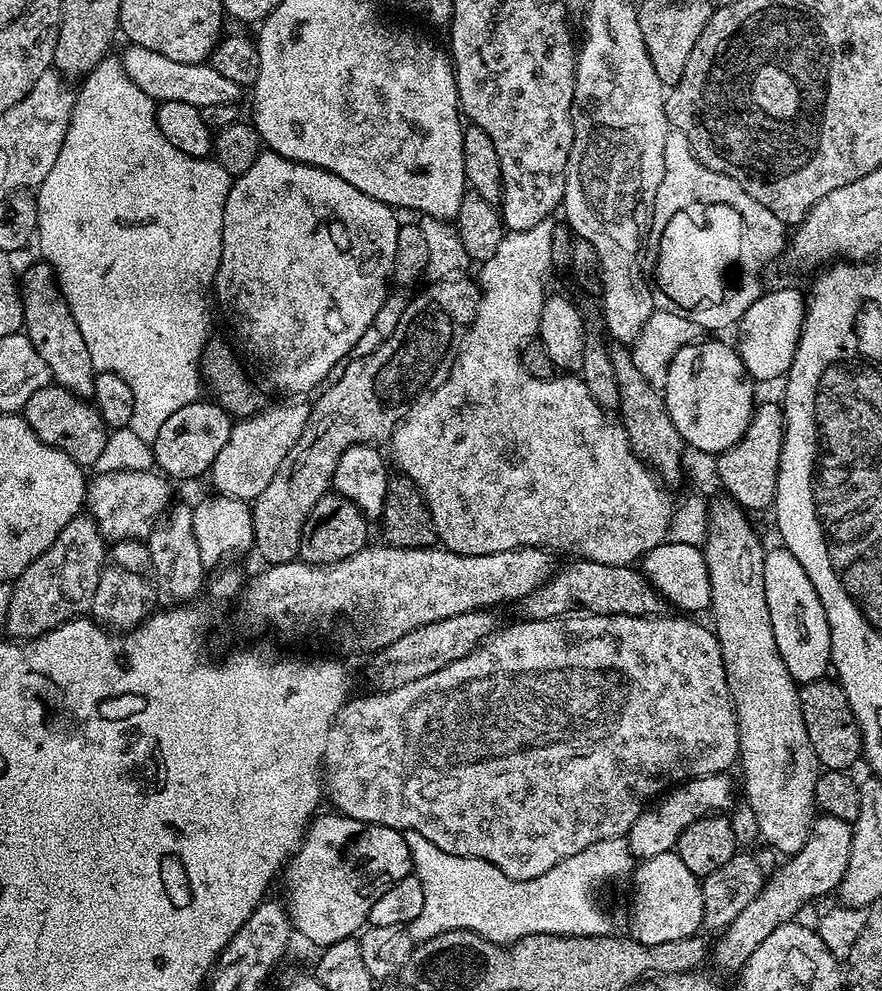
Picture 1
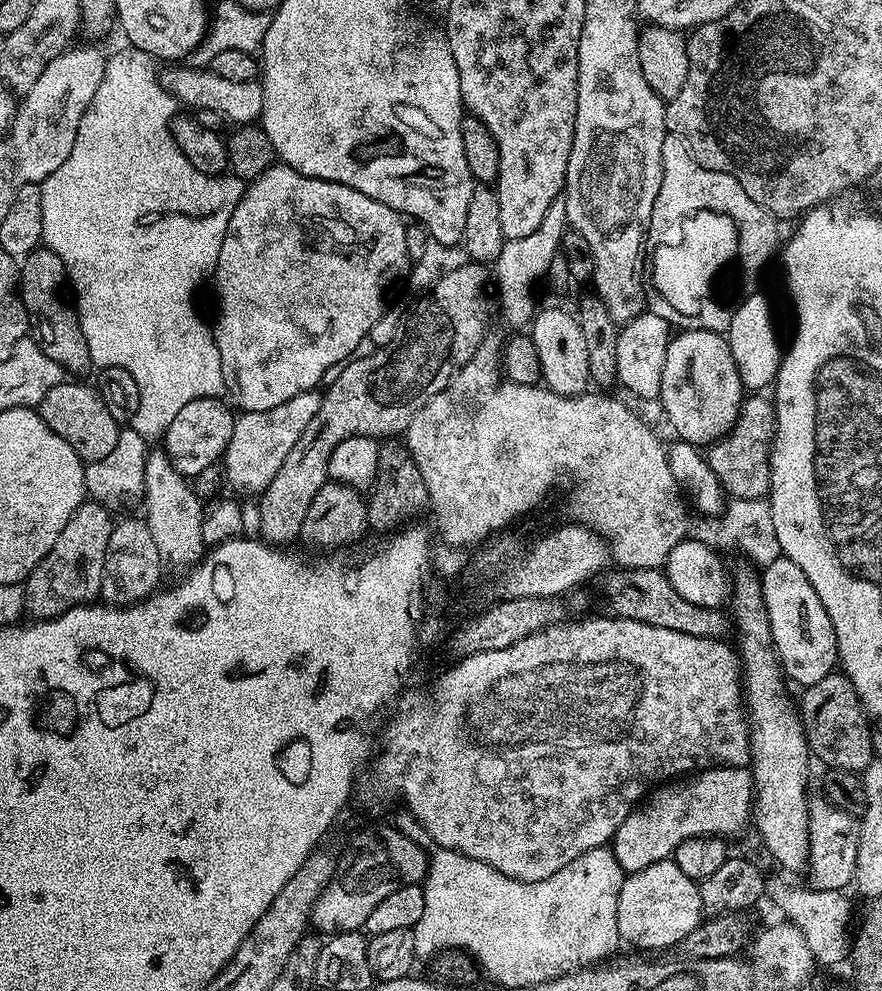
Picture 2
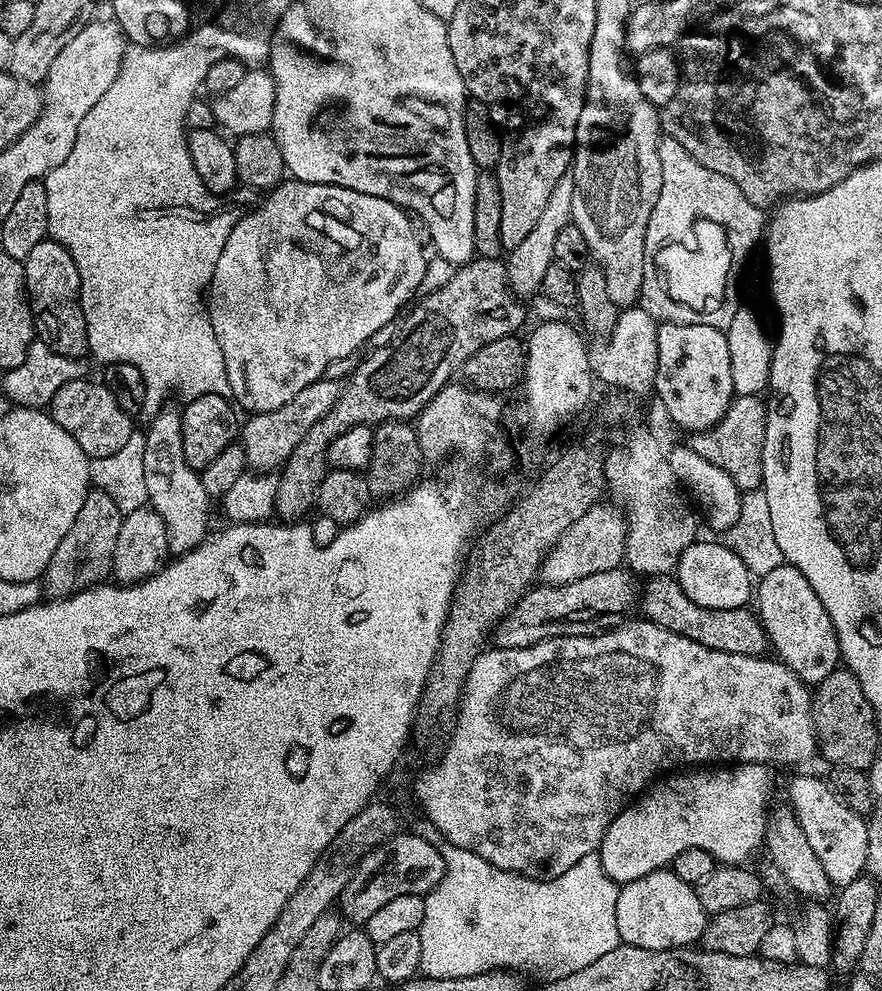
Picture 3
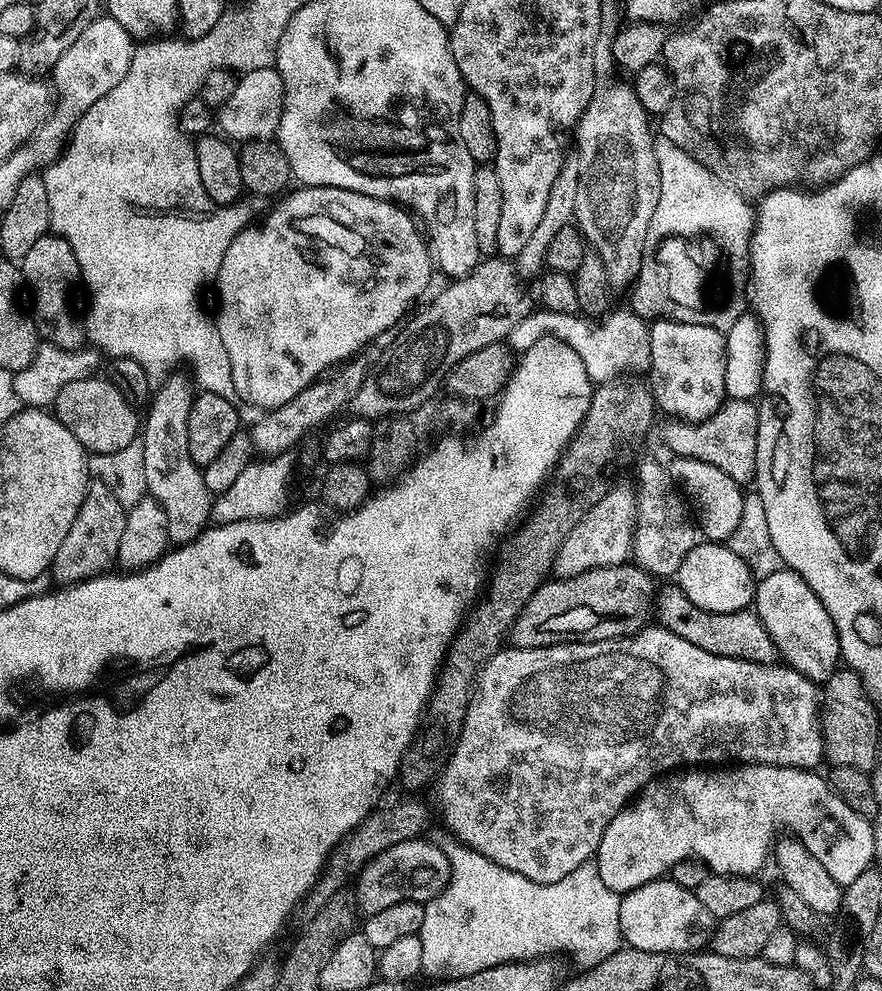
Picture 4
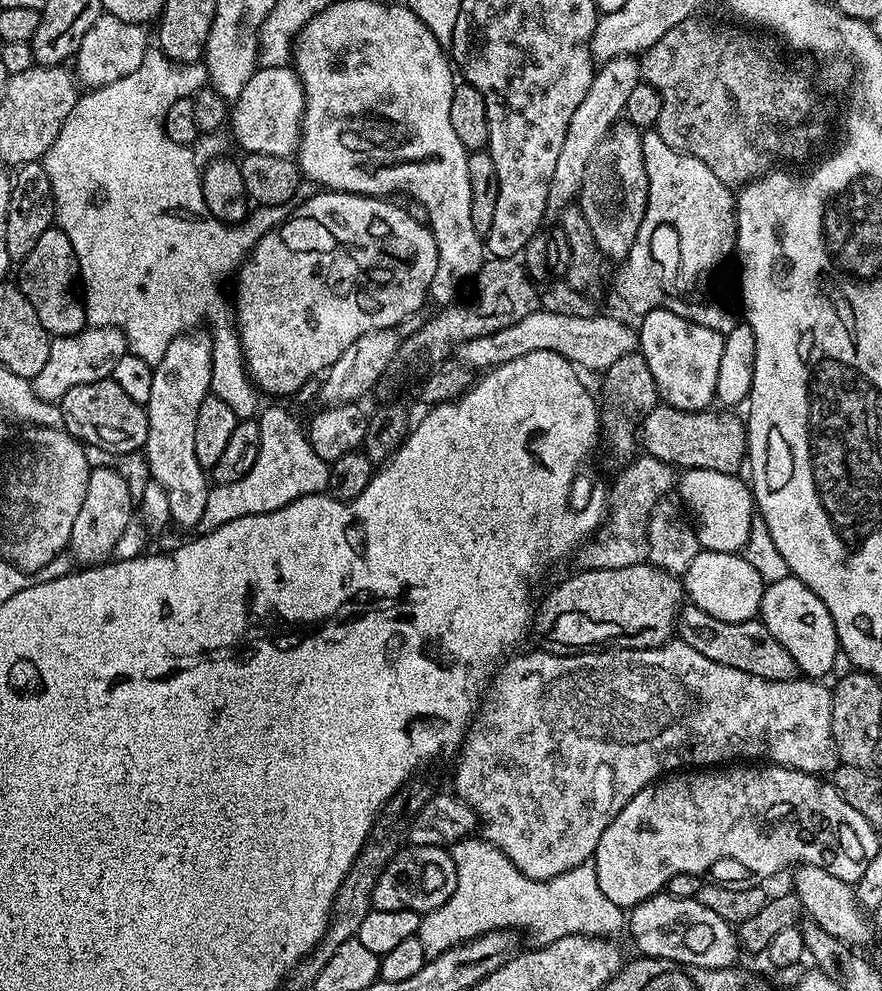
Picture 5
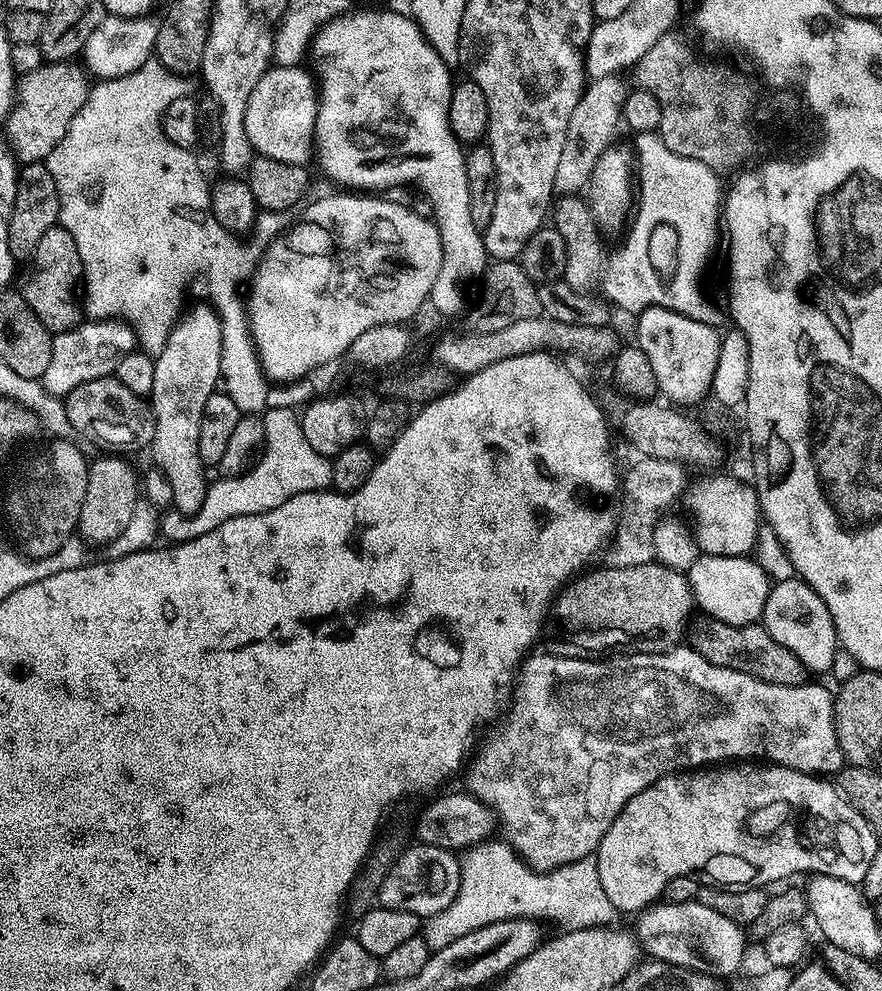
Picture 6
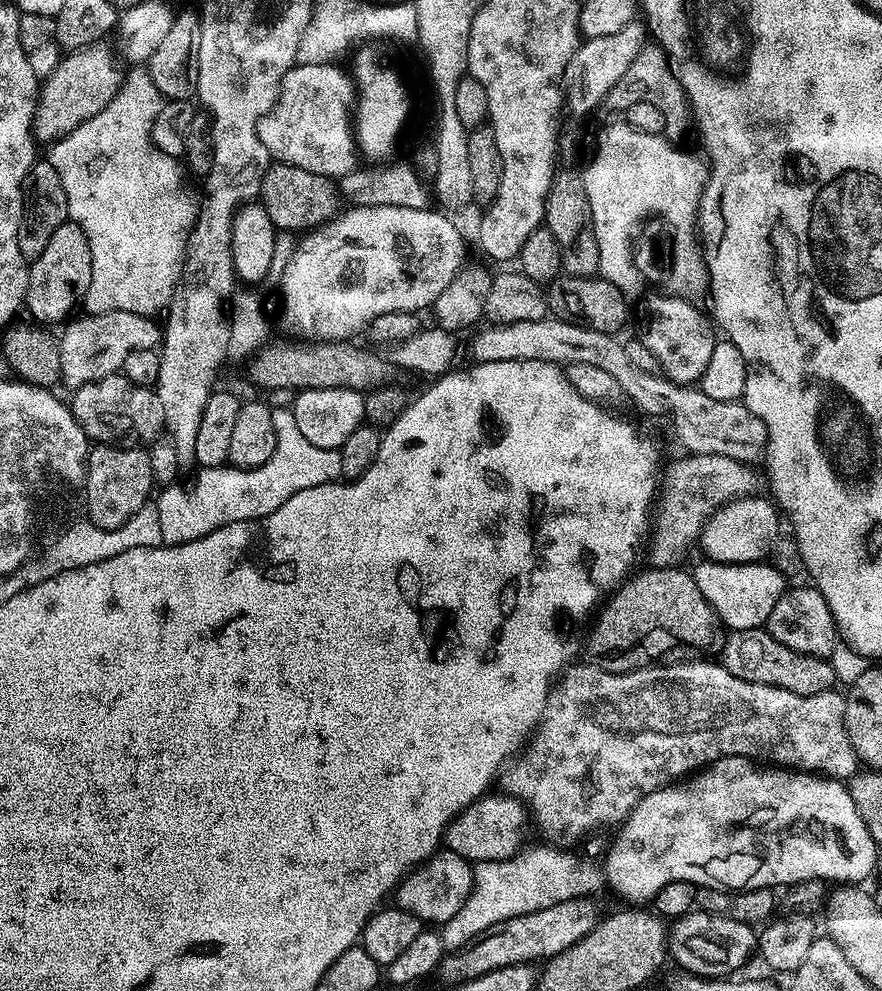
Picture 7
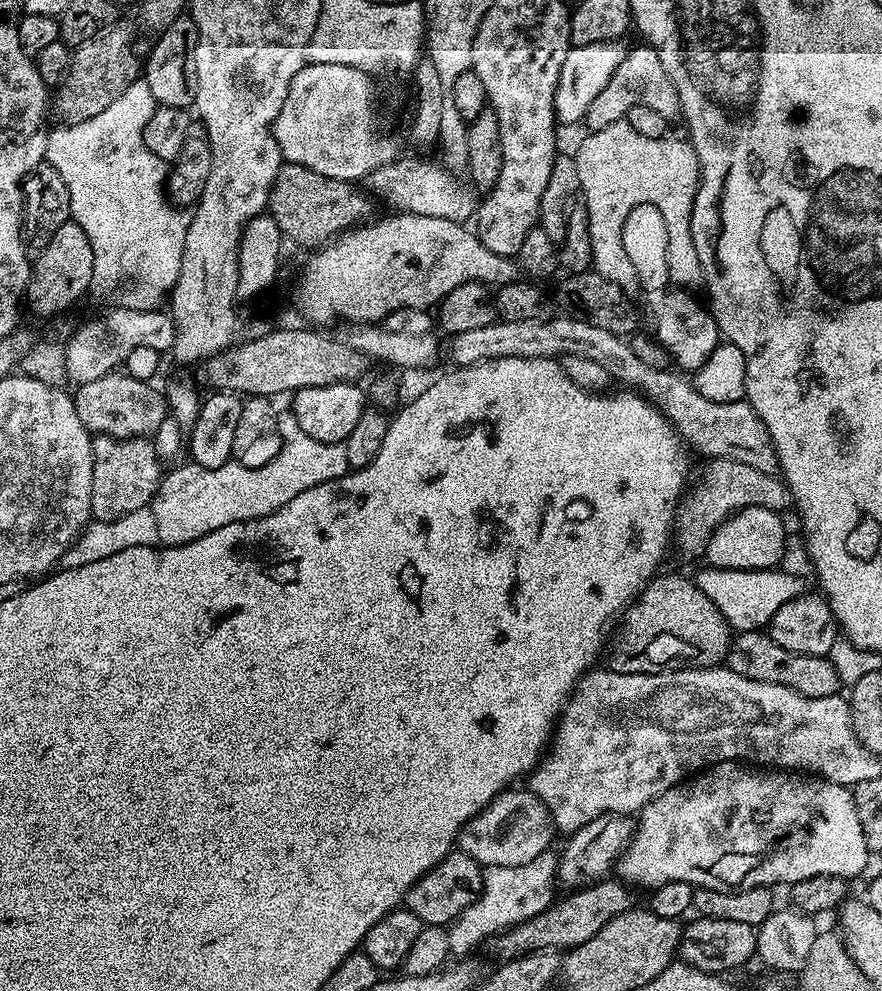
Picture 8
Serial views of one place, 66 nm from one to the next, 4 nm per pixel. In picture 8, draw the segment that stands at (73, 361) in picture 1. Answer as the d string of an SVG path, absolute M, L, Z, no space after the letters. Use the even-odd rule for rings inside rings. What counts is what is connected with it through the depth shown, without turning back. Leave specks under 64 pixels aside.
M69 218L65 224L58 226L54 238L50 238L46 250L42 250L39 256L31 261L32 273L28 279L28 291L26 304L33 308L40 316L56 316L67 308L72 308L85 295L89 295L92 287L92 275L94 274L94 250L90 250L90 238L86 238L86 230L78 226L76 221Z

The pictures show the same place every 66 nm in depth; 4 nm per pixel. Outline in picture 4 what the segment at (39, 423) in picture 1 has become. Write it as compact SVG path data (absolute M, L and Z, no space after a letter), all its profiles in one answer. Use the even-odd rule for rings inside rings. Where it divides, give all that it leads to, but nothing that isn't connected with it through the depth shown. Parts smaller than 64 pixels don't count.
M99 375L87 376L62 386L54 405L54 415L62 422L62 426L66 426L66 430L70 430L70 434L74 434L74 438L78 438L80 445L89 453L116 452L134 442L142 432L142 420L139 415L136 417L136 412L133 404L122 398L122 390L118 390L118 386L114 386L111 380Z

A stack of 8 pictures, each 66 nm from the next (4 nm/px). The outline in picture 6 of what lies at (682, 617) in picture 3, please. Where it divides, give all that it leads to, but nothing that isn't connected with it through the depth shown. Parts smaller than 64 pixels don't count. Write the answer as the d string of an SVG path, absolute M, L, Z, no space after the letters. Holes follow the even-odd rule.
M711 618L693 619L690 624L690 647L714 666L757 676L762 682L770 682L774 686L802 686L810 680L808 667L795 654L790 654L786 646L774 642L774 638L770 638L760 622L730 626L726 622Z

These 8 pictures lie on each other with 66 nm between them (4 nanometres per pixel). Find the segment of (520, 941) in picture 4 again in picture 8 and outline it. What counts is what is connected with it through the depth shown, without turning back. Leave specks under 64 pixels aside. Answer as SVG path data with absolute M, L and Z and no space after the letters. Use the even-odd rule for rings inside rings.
M551 851L520 866L494 866L484 868L484 885L476 901L452 921L448 928L450 953L453 957L464 956L483 945L492 936L505 928L512 928L545 912L554 903L552 891L558 884L558 860Z

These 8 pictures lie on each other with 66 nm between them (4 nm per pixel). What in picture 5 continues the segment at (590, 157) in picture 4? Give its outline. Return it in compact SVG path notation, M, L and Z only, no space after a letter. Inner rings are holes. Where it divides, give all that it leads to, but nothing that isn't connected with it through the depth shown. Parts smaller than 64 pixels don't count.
M618 122L613 126L607 138L596 152L594 168L601 172L602 175L608 176L605 180L595 180L589 178L584 181L584 189L580 191L578 197L578 206L586 214L586 222L590 222L590 230L594 230L594 242L603 250L605 257L623 261L627 257L631 248L636 247L638 230L644 221L645 207L648 205L648 175L644 165L644 154L642 152L642 142L644 137L641 129L635 128L627 122ZM608 188L620 192L616 196L616 201L612 201L612 196L608 193Z

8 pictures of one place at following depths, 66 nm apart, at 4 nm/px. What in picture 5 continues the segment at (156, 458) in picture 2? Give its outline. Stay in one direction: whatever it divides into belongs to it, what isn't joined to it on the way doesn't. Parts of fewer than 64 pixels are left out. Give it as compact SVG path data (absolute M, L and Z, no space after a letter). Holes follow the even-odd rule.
M191 330L183 336L174 338L166 350L164 357L154 365L152 373L154 382L150 389L150 402L146 406L148 414L148 437L142 453L148 462L148 475L166 490L167 501L170 502L171 523L181 524L189 530L195 529L202 518L202 510L206 510L206 498L210 491L210 480L206 470L198 462L194 451L194 430L198 427L198 406L212 391L212 337L207 331Z

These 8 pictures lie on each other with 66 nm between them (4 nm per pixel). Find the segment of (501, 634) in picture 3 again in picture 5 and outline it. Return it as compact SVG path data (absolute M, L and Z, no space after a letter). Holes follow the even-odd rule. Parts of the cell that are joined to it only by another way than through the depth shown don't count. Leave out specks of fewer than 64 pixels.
M651 562L623 566L621 569L580 570L577 576L564 580L534 612L534 632L544 640L565 644L568 650L588 650L615 642L629 648L657 648L673 639L676 622L686 600L683 583Z

